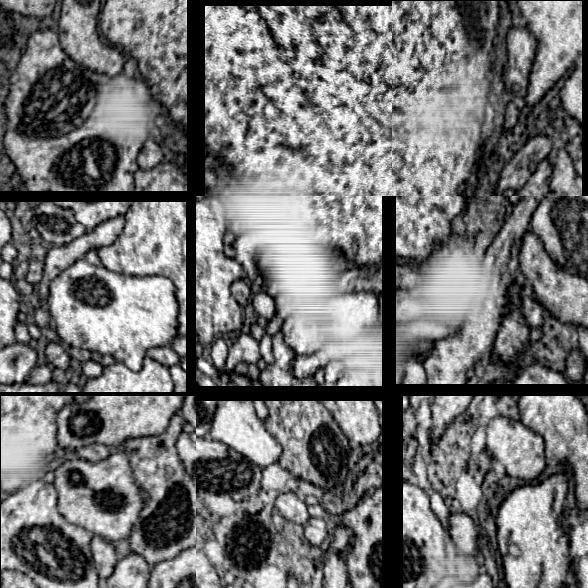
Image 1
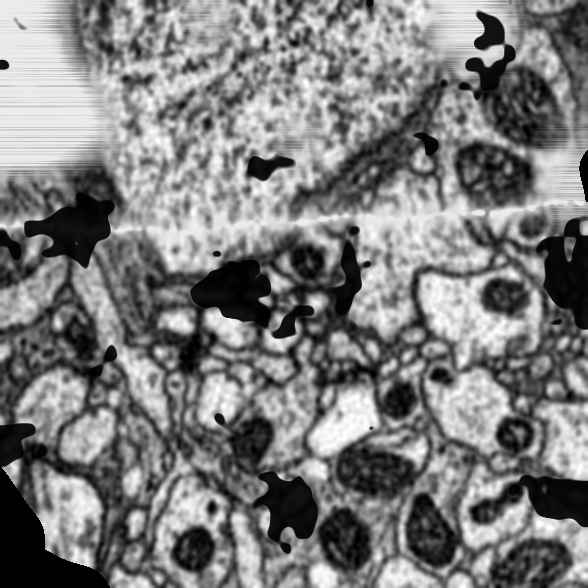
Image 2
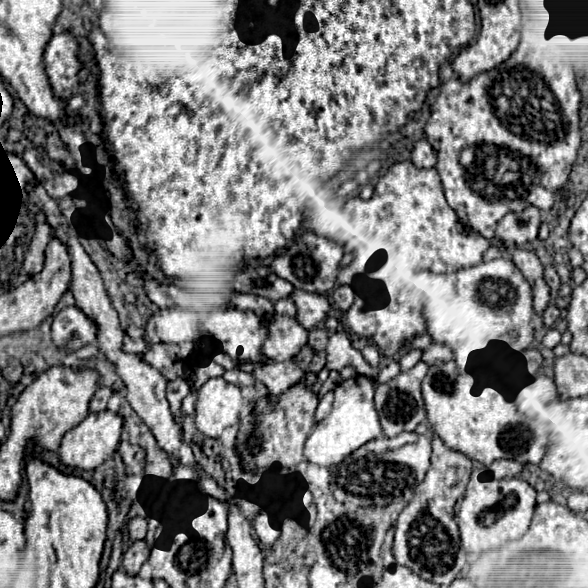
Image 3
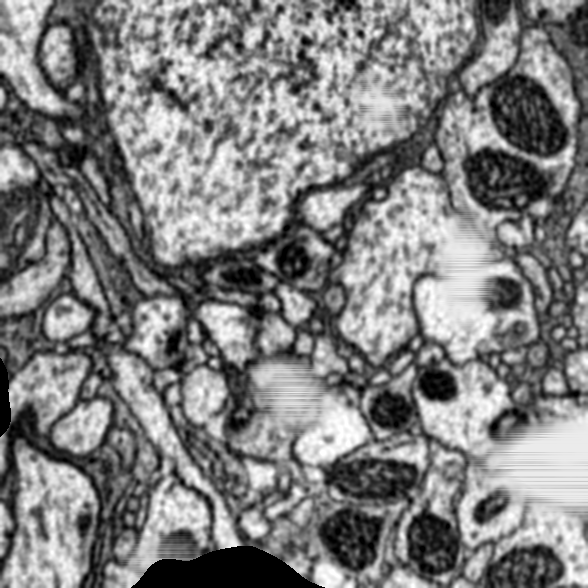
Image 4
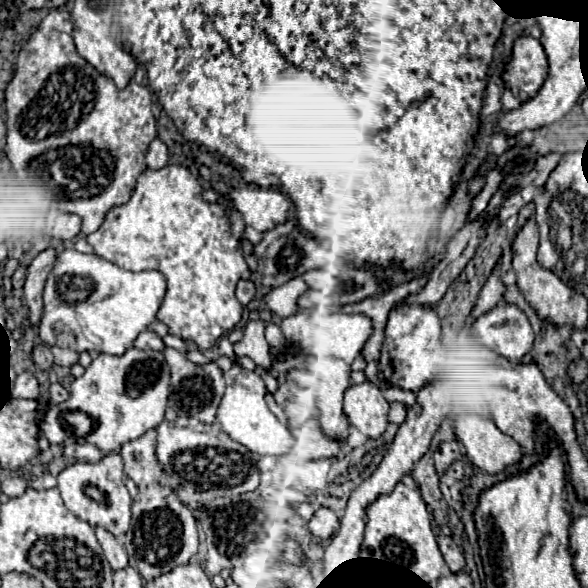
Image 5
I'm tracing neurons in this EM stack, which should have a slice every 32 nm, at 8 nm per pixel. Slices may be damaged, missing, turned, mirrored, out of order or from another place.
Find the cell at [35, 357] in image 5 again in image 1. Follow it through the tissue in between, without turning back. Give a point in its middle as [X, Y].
[55, 355]

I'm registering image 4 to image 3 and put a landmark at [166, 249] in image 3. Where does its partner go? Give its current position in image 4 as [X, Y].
[156, 241]

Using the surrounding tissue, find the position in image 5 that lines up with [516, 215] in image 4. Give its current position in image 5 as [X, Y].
[63, 203]

